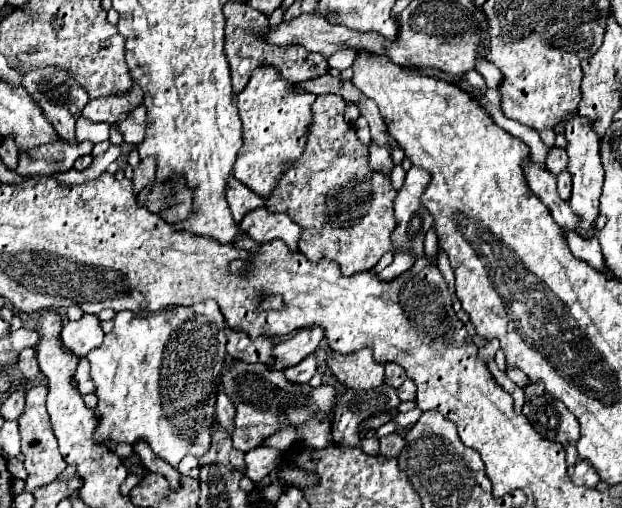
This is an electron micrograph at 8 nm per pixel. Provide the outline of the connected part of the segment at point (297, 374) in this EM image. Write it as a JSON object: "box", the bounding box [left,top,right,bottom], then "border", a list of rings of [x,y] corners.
{"box":[284,354,316,382],"border":[[[310,354],[306,356],[302,362],[298,362],[296,366],[290,366],[284,370],[284,376],[290,380],[290,382],[310,382],[310,378],[314,376],[316,372],[316,354]]]}

